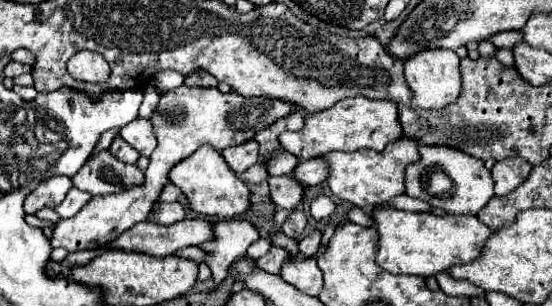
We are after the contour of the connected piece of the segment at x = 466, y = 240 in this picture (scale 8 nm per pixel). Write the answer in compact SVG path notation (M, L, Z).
M384 207L372 215L376 231L380 235L380 249L376 261L388 273L430 277L448 271L452 265L472 263L480 257L488 237L494 233L478 217L468 215L432 215L432 213L412 213Z

